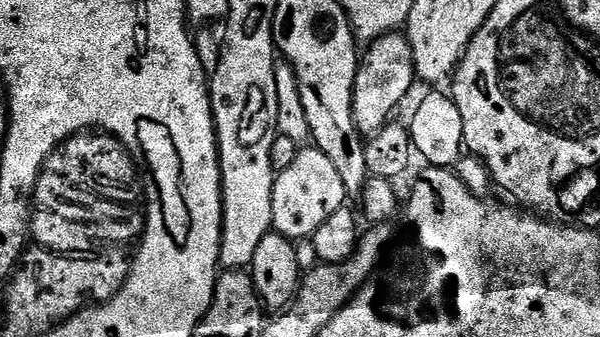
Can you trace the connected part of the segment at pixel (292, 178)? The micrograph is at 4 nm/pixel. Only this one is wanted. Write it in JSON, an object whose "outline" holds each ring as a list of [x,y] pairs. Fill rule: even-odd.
{"outline":[[[313,146],[299,147],[296,158],[288,170],[277,173],[272,190],[273,231],[287,236],[295,242],[316,234],[320,226],[347,203],[344,182],[340,182],[340,174],[336,166],[318,148]]]}

